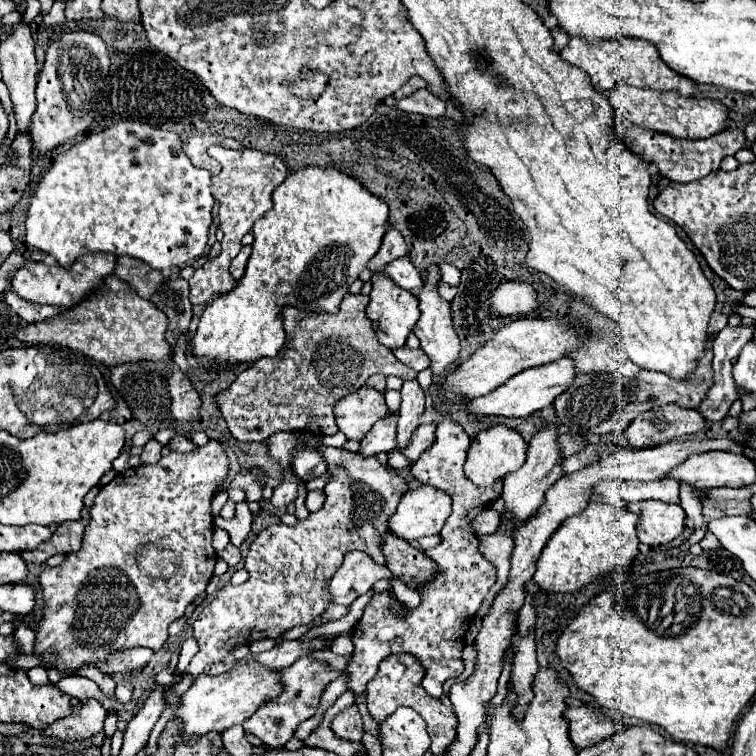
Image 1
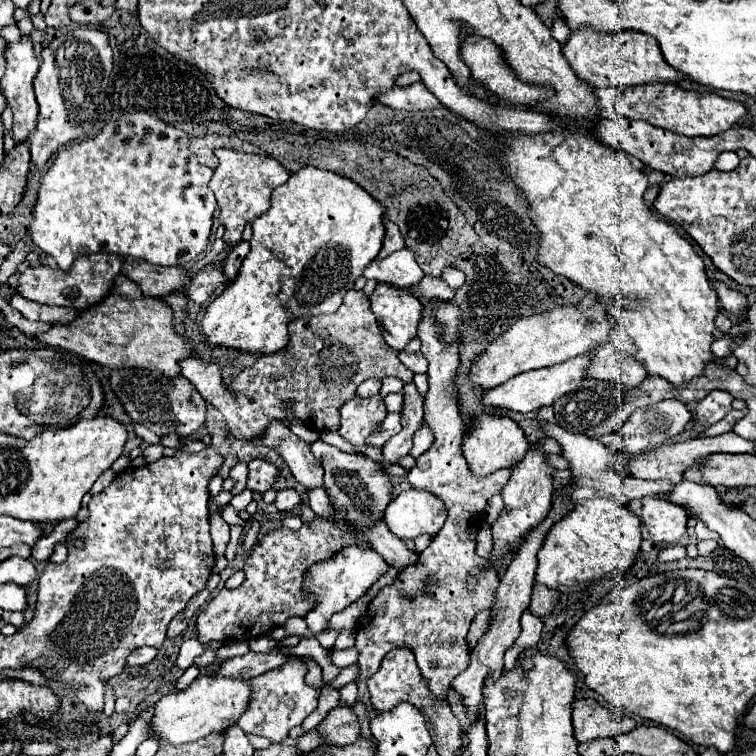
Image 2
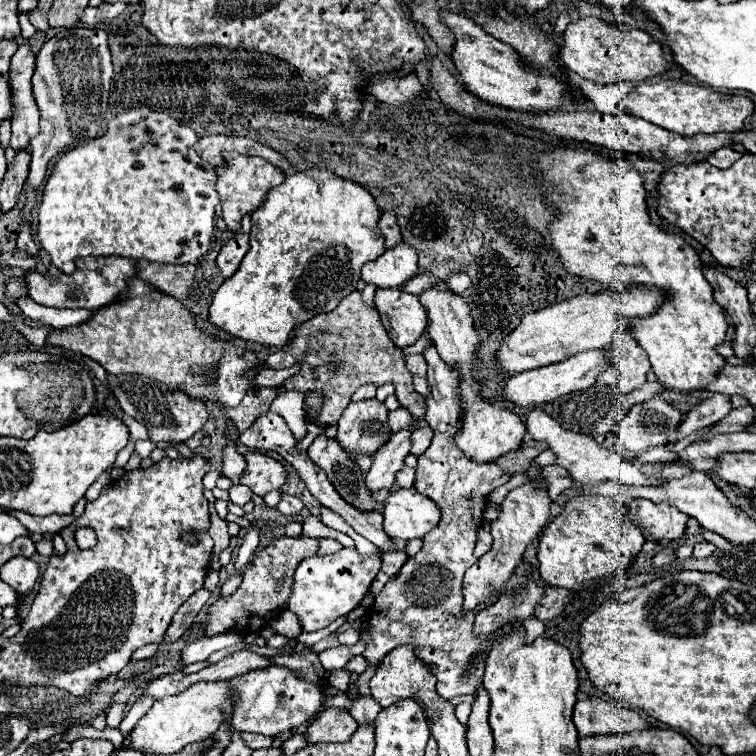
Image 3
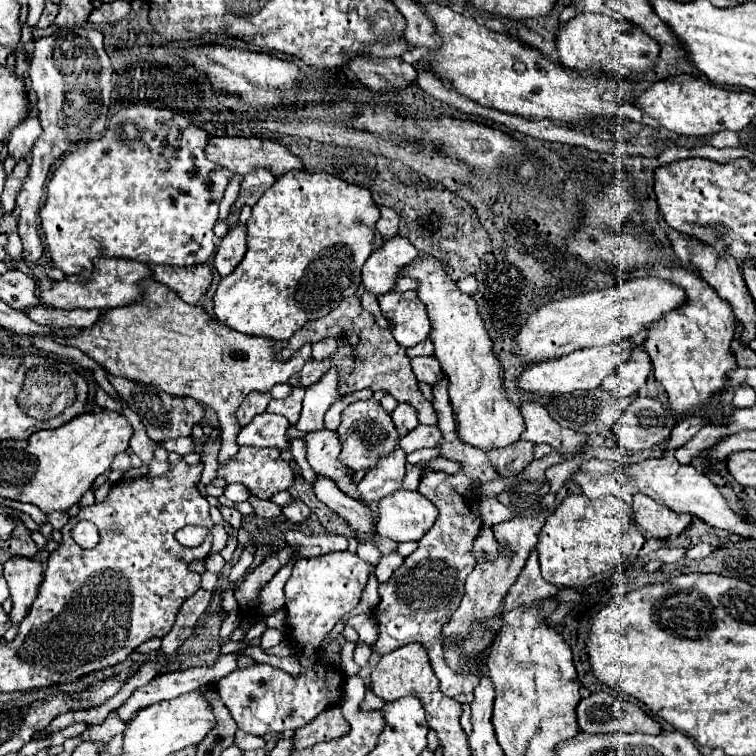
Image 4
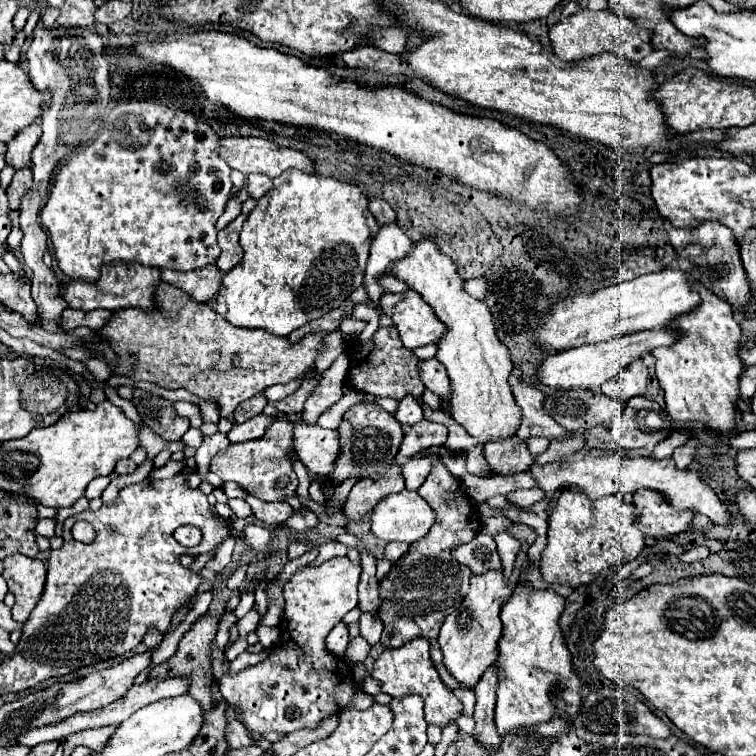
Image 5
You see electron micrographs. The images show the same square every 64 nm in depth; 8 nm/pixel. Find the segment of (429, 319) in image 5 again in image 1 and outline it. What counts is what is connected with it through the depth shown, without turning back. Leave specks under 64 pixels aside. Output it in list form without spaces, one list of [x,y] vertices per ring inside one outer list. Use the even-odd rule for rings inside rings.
[[[376,276],[372,278],[372,292],[370,292],[370,304],[366,308],[368,318],[374,322],[374,330],[378,340],[388,346],[388,348],[402,348],[406,344],[408,334],[414,330],[418,318],[420,318],[420,310],[418,310],[418,298],[412,296],[408,290],[400,290],[396,284],[392,284],[392,280],[388,280],[386,276]]]

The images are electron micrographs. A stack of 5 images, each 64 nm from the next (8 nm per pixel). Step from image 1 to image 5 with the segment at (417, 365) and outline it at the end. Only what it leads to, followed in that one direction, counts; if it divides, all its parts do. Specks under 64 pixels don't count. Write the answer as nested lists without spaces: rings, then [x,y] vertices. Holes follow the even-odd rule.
[[[436,358],[422,360],[420,362],[420,372],[422,372],[424,386],[428,390],[432,390],[440,400],[448,402],[452,394],[450,394],[450,380],[448,380],[444,364],[440,364]]]

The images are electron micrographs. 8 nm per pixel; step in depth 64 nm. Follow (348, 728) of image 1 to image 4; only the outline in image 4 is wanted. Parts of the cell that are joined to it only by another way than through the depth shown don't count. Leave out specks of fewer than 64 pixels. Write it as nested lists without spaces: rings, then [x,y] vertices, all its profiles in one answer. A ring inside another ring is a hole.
[[[334,706],[332,710],[326,710],[320,716],[316,716],[316,720],[312,720],[312,724],[306,724],[304,728],[298,728],[294,732],[292,750],[294,752],[304,750],[304,748],[310,748],[318,742],[342,736],[346,732],[348,732],[348,724],[346,724],[340,708]]]

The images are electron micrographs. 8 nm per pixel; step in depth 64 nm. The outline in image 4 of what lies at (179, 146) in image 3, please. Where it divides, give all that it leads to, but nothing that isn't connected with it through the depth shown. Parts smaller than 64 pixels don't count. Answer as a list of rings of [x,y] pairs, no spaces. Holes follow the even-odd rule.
[[[150,106],[122,108],[118,114],[112,116],[108,126],[110,128],[106,130],[106,134],[100,140],[88,142],[88,146],[78,148],[76,152],[68,154],[62,160],[62,164],[56,168],[52,180],[48,182],[48,198],[46,198],[44,208],[40,210],[40,224],[42,224],[42,232],[44,232],[44,242],[48,244],[50,258],[54,262],[54,266],[60,268],[66,276],[76,276],[86,270],[92,272],[94,258],[130,258],[130,260],[140,260],[144,264],[152,262],[152,264],[182,266],[182,268],[190,268],[190,266],[208,262],[216,254],[214,224],[218,220],[218,204],[222,202],[226,186],[228,186],[228,178],[224,174],[224,168],[206,158],[206,146],[210,142],[210,134],[204,128],[196,126],[192,120],[184,118],[182,114],[176,114],[166,108],[150,108]]]

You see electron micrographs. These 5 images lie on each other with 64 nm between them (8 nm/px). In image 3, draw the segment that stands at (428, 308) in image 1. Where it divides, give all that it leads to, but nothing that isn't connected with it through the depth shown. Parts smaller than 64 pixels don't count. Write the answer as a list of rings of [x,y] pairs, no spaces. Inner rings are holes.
[[[430,346],[426,352],[424,352],[424,358],[428,362],[428,384],[430,384],[430,394],[426,398],[428,402],[428,424],[434,428],[434,440],[428,448],[426,454],[422,454],[418,458],[418,466],[416,466],[416,484],[414,488],[418,492],[422,492],[424,496],[428,496],[430,500],[434,500],[440,510],[442,510],[442,518],[438,522],[438,526],[434,530],[428,532],[428,536],[424,536],[424,546],[422,550],[416,554],[416,556],[410,556],[406,560],[406,564],[398,570],[396,576],[392,576],[386,586],[376,594],[376,602],[374,606],[370,608],[368,612],[368,622],[372,626],[372,632],[370,632],[370,638],[366,638],[366,650],[364,650],[364,658],[368,660],[368,664],[378,664],[392,648],[398,648],[402,644],[412,644],[418,658],[424,660],[424,664],[430,668],[430,672],[438,678],[438,694],[446,700],[458,696],[458,694],[474,694],[476,688],[482,685],[482,678],[484,678],[485,672],[485,659],[487,656],[487,650],[474,656],[482,642],[486,640],[488,642],[488,652],[491,649],[491,645],[495,639],[494,633],[474,634],[473,626],[475,615],[484,608],[495,604],[500,597],[500,594],[492,592],[492,600],[488,602],[482,602],[474,610],[470,612],[463,612],[463,594],[462,594],[462,578],[464,578],[464,572],[476,562],[472,550],[474,550],[474,544],[476,544],[476,532],[482,524],[482,510],[484,510],[484,502],[486,502],[486,496],[502,486],[504,482],[510,480],[508,474],[502,472],[502,468],[498,468],[496,464],[490,464],[490,462],[476,462],[472,458],[468,458],[460,448],[456,448],[456,442],[454,442],[454,434],[456,430],[460,428],[460,400],[458,400],[458,394],[456,394],[456,386],[458,386],[458,376],[452,368],[448,368],[434,346]],[[468,664],[472,664],[476,669],[466,675],[464,668]]]

